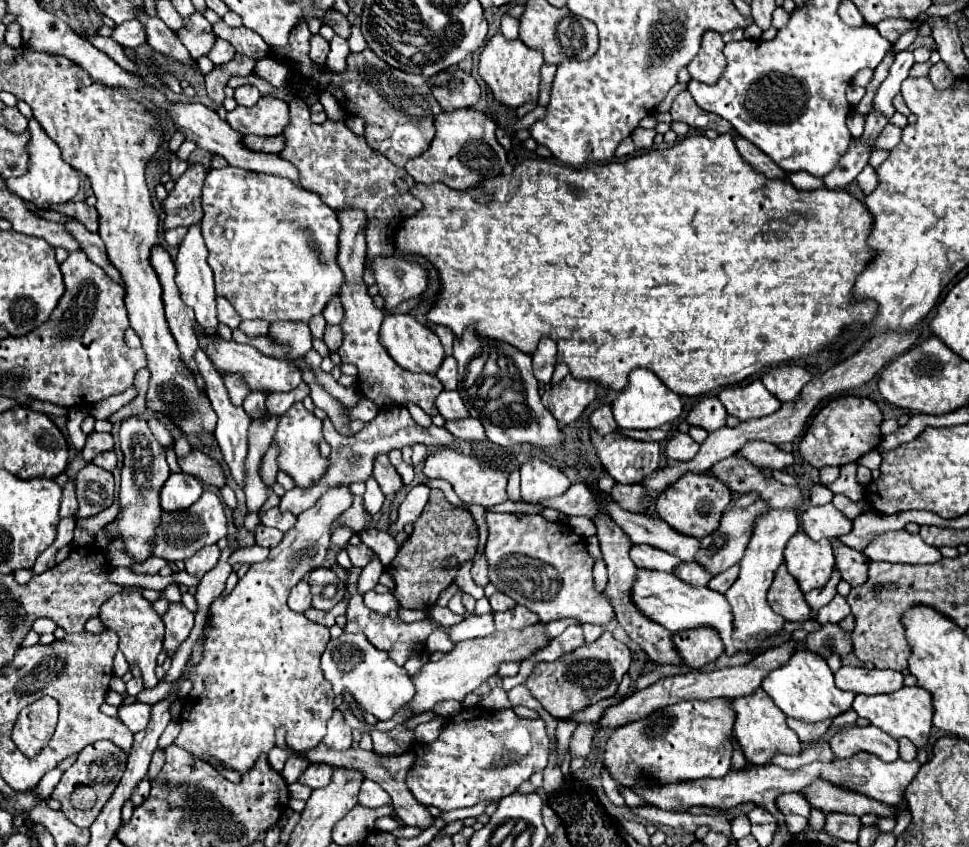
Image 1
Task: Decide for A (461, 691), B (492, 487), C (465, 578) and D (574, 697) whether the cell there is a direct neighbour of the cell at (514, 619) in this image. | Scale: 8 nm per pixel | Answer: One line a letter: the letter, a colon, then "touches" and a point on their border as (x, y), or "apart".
A: touches (516, 629)
B: apart
C: apart
D: apart

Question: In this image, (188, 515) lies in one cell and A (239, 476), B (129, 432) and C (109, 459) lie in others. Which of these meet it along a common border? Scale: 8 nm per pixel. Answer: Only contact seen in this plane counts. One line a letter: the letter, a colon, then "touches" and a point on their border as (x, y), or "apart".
A: apart
B: touches (154, 533)
C: apart

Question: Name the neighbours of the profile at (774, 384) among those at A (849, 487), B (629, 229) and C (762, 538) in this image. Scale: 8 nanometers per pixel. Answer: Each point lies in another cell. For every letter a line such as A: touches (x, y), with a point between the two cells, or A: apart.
A: apart
B: touches (777, 364)
C: apart

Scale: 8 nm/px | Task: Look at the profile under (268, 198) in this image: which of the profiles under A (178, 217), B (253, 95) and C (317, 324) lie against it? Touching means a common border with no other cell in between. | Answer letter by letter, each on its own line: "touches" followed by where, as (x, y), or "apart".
A: touches (201, 197)
B: apart
C: touches (314, 315)

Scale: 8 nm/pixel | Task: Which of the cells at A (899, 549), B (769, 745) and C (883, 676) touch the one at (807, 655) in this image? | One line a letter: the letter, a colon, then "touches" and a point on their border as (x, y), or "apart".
A: apart
B: touches (773, 701)
C: touches (842, 689)

